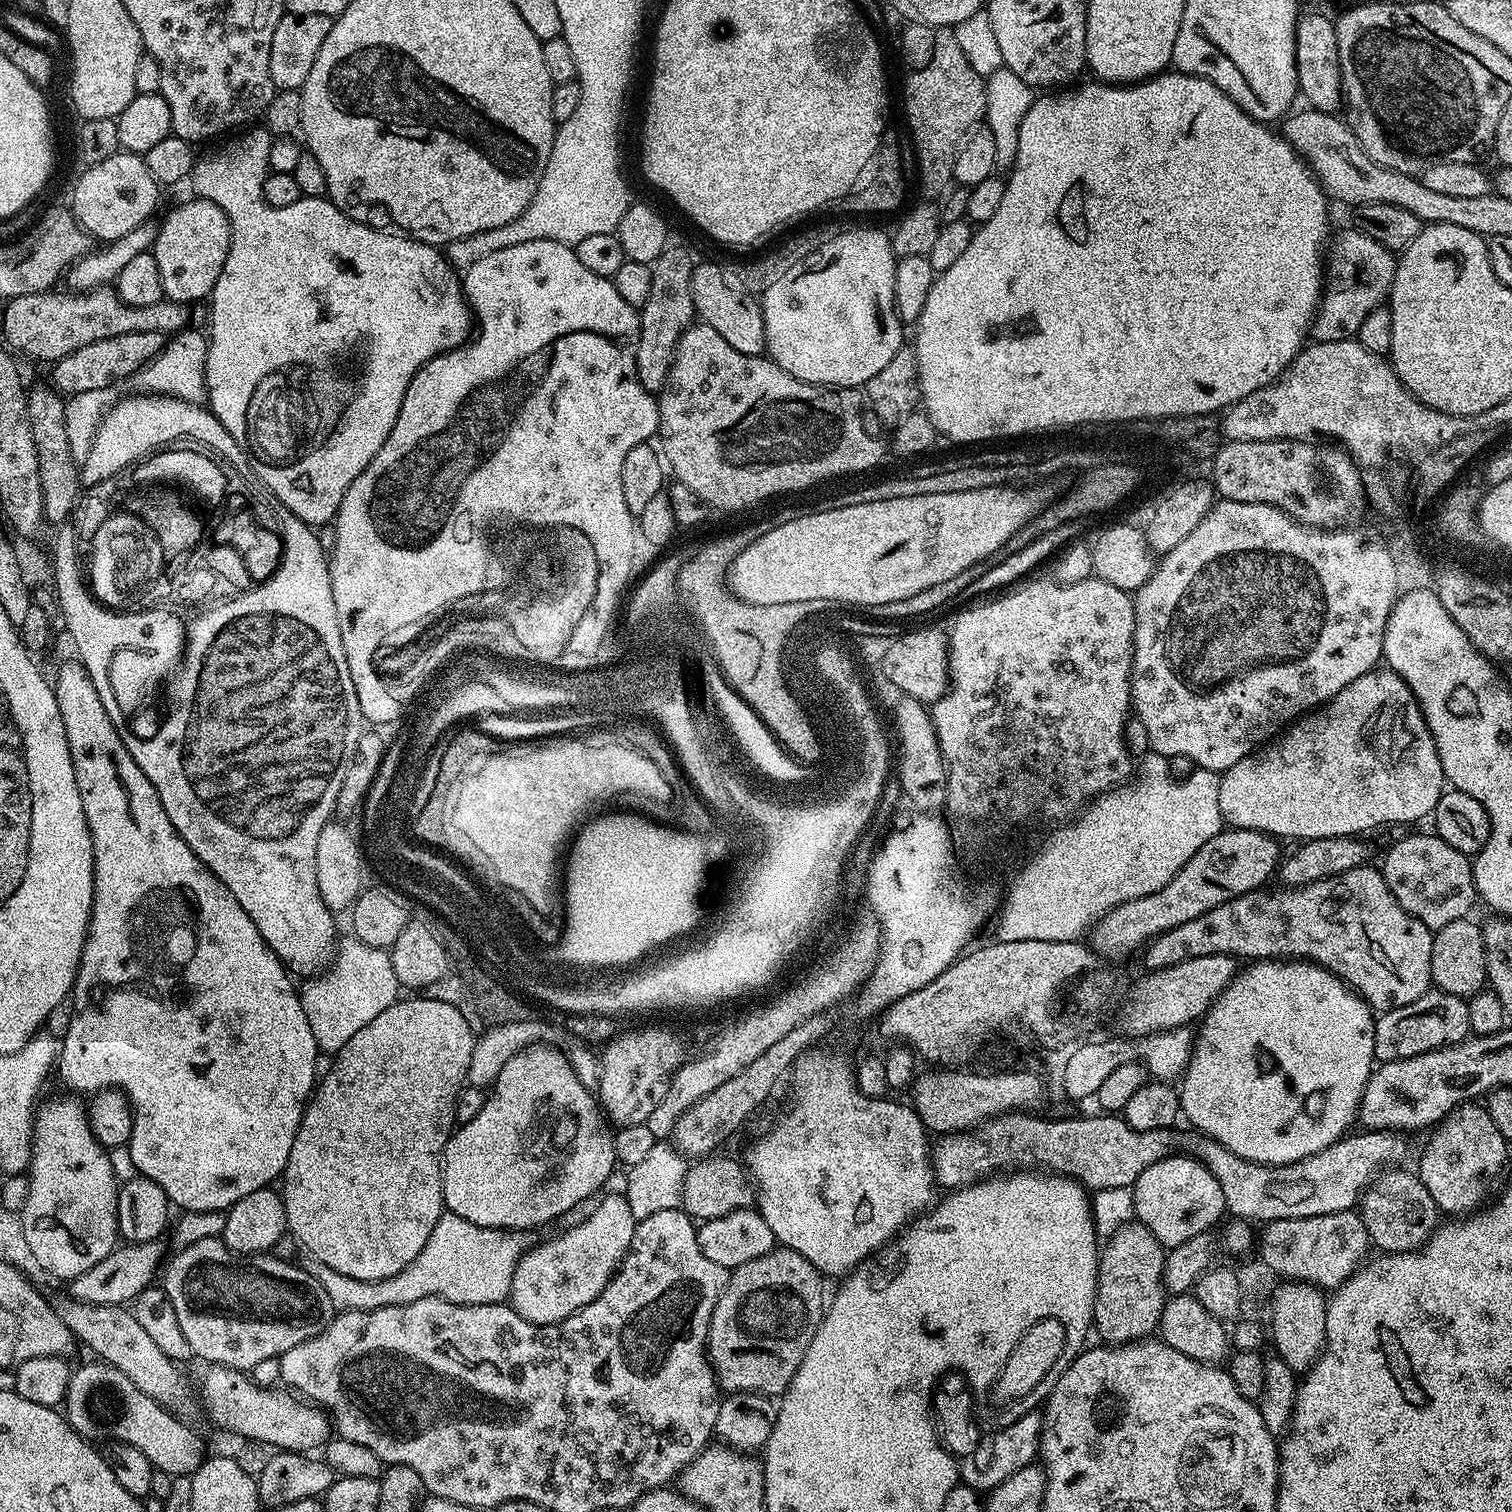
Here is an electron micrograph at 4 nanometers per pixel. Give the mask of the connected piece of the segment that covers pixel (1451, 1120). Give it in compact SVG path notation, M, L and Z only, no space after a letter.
M1480 1102L1459 1104L1431 1129L1430 1135L1418 1167L1422 1186L1430 1190L1437 1209L1441 1213L1449 1212L1449 1217L1463 1218L1479 1212L1505 1183L1509 1141L1502 1138L1498 1126L1494 1126L1494 1118L1490 1118L1487 1107Z

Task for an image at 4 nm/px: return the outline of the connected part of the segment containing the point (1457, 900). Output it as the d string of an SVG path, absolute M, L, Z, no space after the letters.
M1435 834L1404 836L1397 844L1390 845L1382 871L1386 886L1390 886L1390 894L1394 894L1398 906L1433 930L1465 919L1471 913L1468 911L1472 903L1475 905L1478 900L1472 860Z

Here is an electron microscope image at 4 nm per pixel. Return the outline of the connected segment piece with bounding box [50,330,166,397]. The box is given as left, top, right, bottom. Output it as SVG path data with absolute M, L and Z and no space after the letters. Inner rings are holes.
M146 330L138 334L118 334L116 338L102 338L102 342L90 342L74 354L66 354L61 360L51 365L51 387L65 397L77 396L86 390L102 390L113 387L112 380L127 381L142 367L163 350L166 343L165 333Z

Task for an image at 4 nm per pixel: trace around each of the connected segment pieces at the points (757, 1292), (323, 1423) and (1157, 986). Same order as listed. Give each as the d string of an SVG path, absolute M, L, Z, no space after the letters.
M777 1246L771 1252L762 1254L762 1258L754 1258L754 1262L746 1262L742 1266L731 1269L726 1286L722 1290L722 1294L714 1306L714 1314L710 1318L708 1343L706 1345L708 1361L712 1364L712 1373L716 1375L716 1382L725 1393L761 1392L762 1395L769 1398L779 1398L784 1395L785 1390L790 1386L790 1382L798 1370L798 1366L802 1366L802 1358L806 1354L806 1350L810 1350L810 1342L814 1342L814 1334L820 1328L821 1320L824 1319L824 1313L826 1311L824 1283L826 1283L825 1277L810 1261L802 1258L802 1254L798 1254L794 1250L783 1246Z
M213 1364L205 1367L204 1377L198 1380L198 1400L208 1411L208 1416L220 1428L233 1432L236 1436L245 1436L248 1440L257 1440L260 1444L269 1444L269 1449L285 1452L311 1453L323 1449L333 1435L334 1429L330 1417L323 1408L309 1402L283 1387L259 1388L252 1381L251 1375L245 1374L239 1368L228 1368L225 1364Z
M1202 954L1202 958L1186 958L1186 962L1178 962L1169 968L1157 968L1149 971L1132 988L1132 997L1128 1000L1129 1037L1148 1036L1156 1032L1172 1031L1175 1028L1192 1026L1208 1013L1208 1007L1218 999L1222 990L1230 986L1238 971L1238 960L1226 954Z

